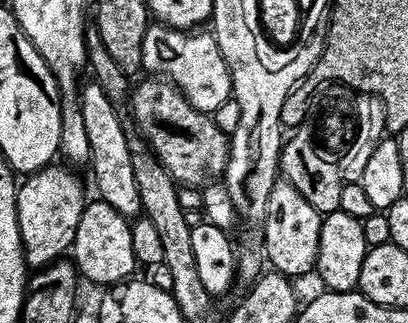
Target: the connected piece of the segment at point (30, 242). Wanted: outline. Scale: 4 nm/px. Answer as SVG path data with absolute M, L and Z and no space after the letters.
M51 164L29 173L17 187L19 233L22 234L25 260L34 270L51 264L71 249L78 222L84 213L86 197L81 180L73 173L73 169L58 165Z

